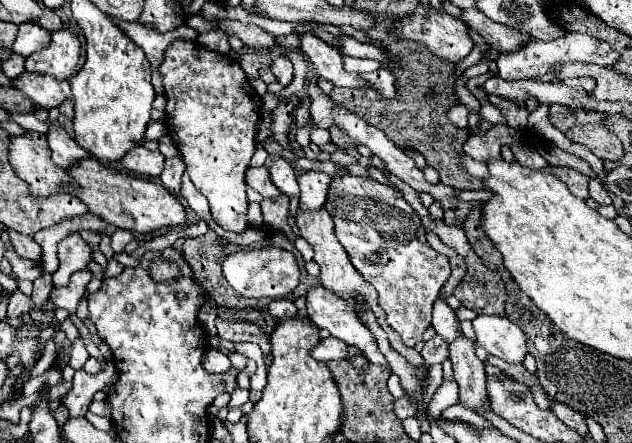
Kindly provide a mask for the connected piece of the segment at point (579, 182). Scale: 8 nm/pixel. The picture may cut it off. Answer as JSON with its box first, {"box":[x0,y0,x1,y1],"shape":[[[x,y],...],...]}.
{"box":[543,166,589,200],"shape":[[[547,166],[547,168],[543,168],[543,170],[549,172],[549,174],[555,174],[561,182],[565,182],[565,184],[569,186],[569,192],[571,192],[573,196],[583,198],[583,200],[589,198],[589,190],[587,190],[589,178],[583,176],[581,172],[569,168],[569,166]]]}

